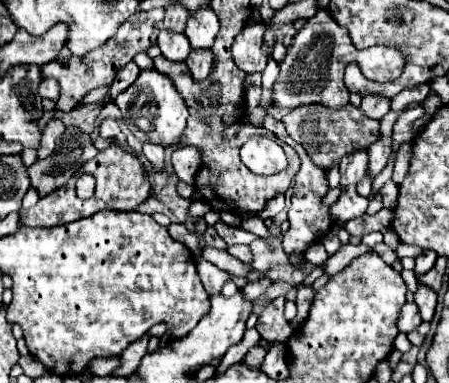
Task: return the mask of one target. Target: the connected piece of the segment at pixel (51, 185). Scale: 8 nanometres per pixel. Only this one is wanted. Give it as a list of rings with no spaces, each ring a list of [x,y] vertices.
[[[87,135],[61,137],[57,151],[51,153],[43,161],[35,161],[27,175],[31,179],[31,187],[39,193],[39,197],[47,197],[59,187],[63,187],[71,175],[89,159],[93,159],[99,151],[93,147]]]

